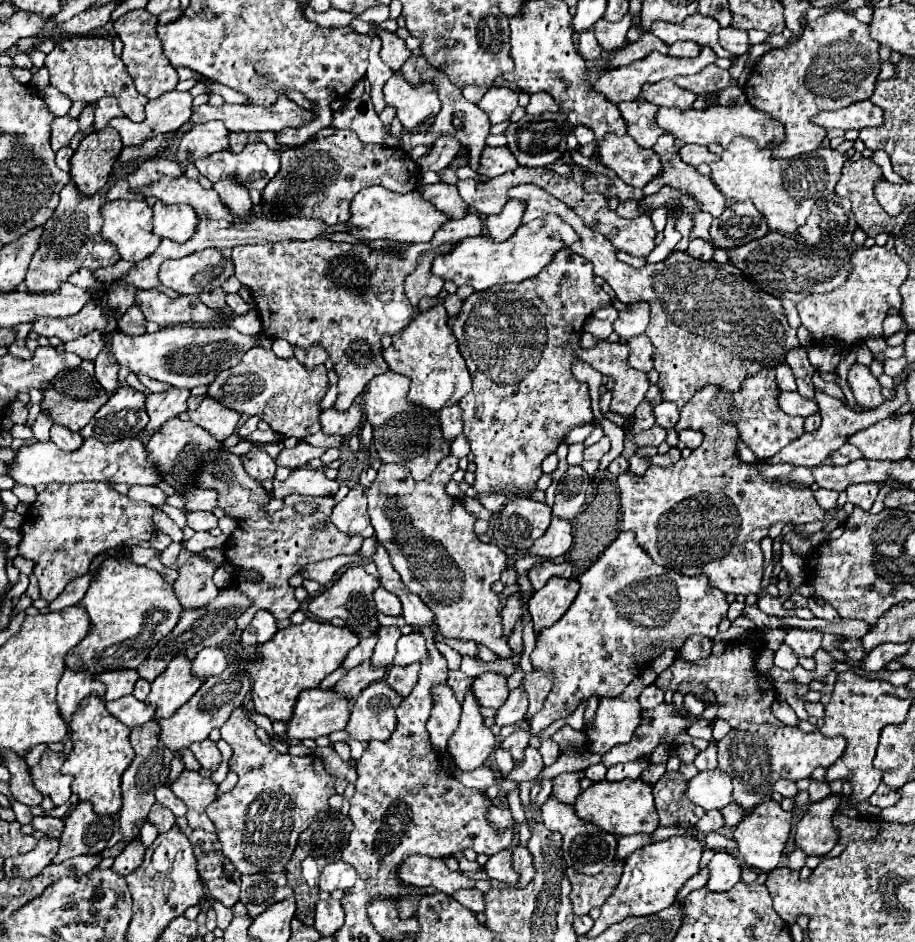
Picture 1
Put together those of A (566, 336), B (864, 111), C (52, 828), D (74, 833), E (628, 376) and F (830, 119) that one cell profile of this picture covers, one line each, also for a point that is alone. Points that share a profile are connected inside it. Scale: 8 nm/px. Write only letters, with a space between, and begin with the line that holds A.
A E
B F
C
D

